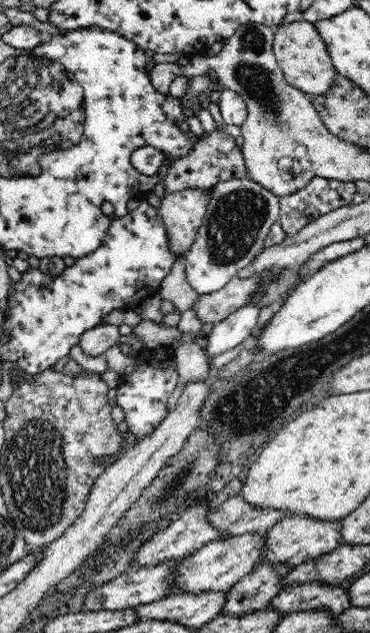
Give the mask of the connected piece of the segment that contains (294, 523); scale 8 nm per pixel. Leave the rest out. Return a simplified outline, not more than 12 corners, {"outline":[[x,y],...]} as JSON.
{"outline":[[284,516],[261,562],[298,564],[341,545],[341,521]]}

